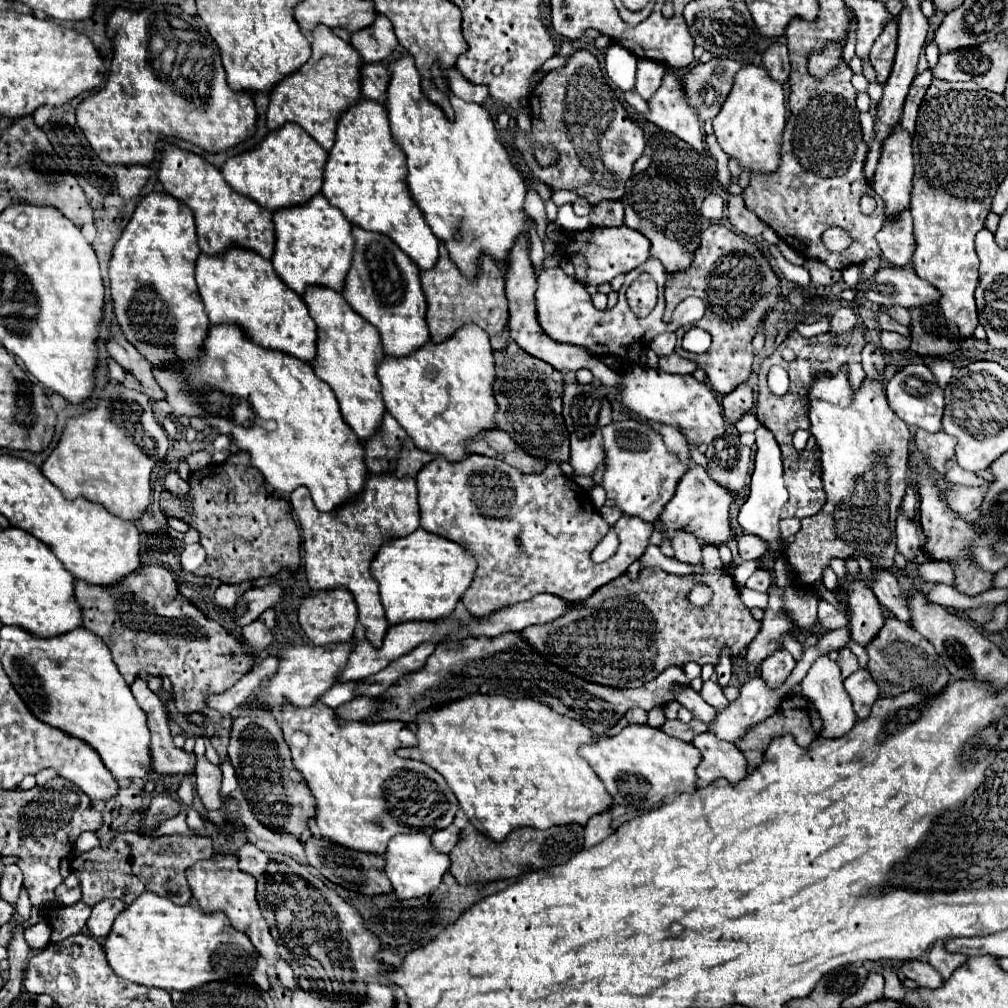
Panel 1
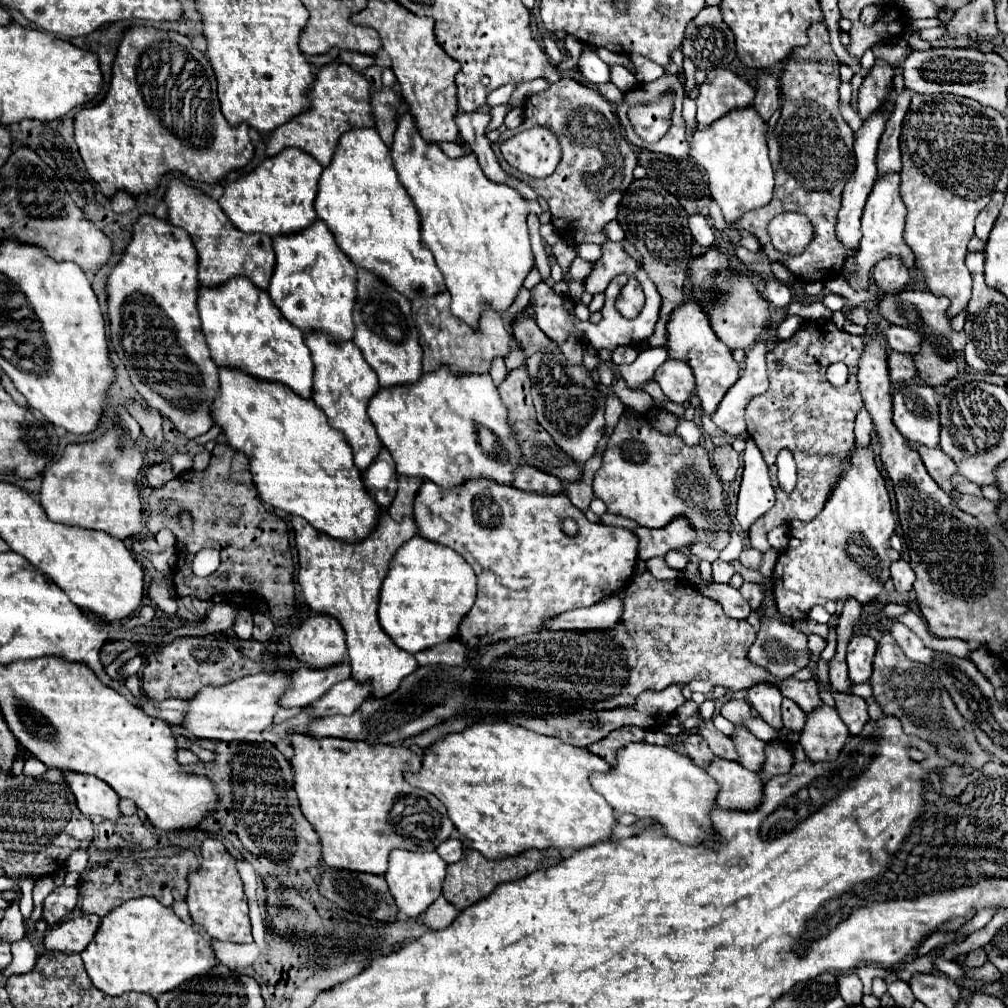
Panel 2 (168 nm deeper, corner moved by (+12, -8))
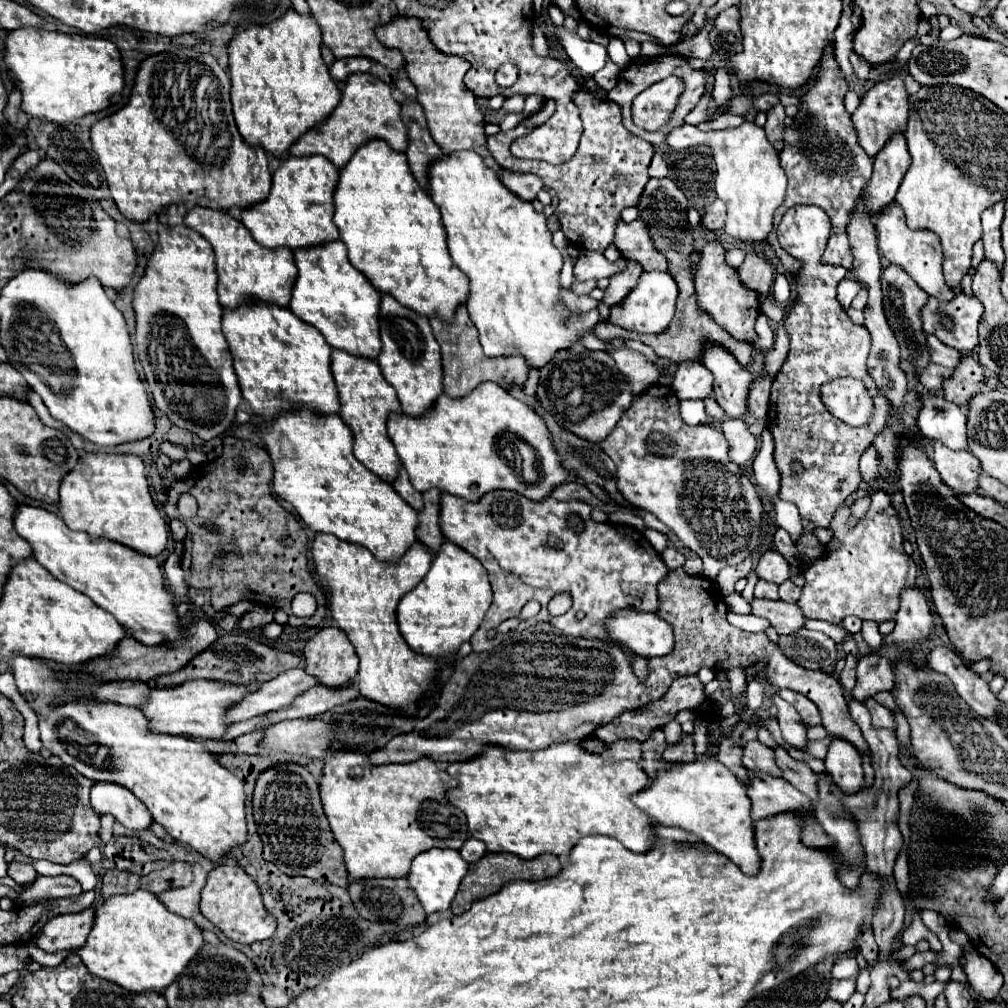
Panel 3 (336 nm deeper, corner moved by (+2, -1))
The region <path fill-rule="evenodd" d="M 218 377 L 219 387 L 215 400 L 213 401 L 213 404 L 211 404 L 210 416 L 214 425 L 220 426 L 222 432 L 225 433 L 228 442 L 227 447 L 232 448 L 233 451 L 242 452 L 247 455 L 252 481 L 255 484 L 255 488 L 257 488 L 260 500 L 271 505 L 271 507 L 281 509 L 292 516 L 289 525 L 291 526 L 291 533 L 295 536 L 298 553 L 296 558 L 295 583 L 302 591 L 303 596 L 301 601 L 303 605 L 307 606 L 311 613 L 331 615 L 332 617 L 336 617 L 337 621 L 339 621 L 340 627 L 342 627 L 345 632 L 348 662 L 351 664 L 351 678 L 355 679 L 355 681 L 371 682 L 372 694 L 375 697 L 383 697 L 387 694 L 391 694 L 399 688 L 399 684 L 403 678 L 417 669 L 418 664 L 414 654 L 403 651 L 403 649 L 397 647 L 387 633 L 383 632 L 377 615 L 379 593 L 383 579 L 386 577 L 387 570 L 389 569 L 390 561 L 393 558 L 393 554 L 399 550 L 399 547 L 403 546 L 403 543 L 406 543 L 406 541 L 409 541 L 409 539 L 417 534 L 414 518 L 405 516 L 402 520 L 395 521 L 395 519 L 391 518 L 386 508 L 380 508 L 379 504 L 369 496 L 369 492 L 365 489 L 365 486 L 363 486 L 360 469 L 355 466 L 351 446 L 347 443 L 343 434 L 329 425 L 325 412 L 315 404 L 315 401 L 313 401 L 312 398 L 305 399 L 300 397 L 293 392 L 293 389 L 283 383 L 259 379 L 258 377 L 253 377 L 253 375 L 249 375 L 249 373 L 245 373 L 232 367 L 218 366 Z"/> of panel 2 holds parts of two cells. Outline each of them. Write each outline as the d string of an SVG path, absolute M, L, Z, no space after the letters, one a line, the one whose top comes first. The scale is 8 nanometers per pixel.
M218 366L218 377L219 387L216 393L215 400L211 404L210 416L214 425L220 426L222 432L225 433L227 439L227 447L232 448L233 451L242 452L247 455L249 459L250 474L252 481L257 488L258 497L262 502L271 505L276 509L281 509L291 516L302 517L304 521L308 521L311 526L314 527L316 532L325 533L347 542L362 541L363 538L367 537L373 529L375 529L376 522L378 521L378 514L380 512L380 506L369 496L369 492L363 486L360 469L355 466L353 452L349 443L347 443L345 436L341 434L337 429L334 429L329 425L325 412L315 404L312 398L303 398L293 392L293 389L278 383L277 381L266 381L265 379L259 379L253 377L249 373L245 373L239 369L232 367L221 367Z
M380 508L375 529L362 541L354 542L342 541L325 533L316 532L314 527L308 521L304 521L302 517L292 516L289 525L297 544L295 583L302 591L303 605L307 606L311 613L331 615L339 621L340 627L345 632L348 662L351 664L351 678L355 681L371 682L372 694L375 697L383 697L396 691L401 680L415 671L418 664L414 654L397 647L387 633L383 632L377 615L379 593L393 554L403 546L403 543L417 534L414 518L405 516L402 520L395 521L386 508Z

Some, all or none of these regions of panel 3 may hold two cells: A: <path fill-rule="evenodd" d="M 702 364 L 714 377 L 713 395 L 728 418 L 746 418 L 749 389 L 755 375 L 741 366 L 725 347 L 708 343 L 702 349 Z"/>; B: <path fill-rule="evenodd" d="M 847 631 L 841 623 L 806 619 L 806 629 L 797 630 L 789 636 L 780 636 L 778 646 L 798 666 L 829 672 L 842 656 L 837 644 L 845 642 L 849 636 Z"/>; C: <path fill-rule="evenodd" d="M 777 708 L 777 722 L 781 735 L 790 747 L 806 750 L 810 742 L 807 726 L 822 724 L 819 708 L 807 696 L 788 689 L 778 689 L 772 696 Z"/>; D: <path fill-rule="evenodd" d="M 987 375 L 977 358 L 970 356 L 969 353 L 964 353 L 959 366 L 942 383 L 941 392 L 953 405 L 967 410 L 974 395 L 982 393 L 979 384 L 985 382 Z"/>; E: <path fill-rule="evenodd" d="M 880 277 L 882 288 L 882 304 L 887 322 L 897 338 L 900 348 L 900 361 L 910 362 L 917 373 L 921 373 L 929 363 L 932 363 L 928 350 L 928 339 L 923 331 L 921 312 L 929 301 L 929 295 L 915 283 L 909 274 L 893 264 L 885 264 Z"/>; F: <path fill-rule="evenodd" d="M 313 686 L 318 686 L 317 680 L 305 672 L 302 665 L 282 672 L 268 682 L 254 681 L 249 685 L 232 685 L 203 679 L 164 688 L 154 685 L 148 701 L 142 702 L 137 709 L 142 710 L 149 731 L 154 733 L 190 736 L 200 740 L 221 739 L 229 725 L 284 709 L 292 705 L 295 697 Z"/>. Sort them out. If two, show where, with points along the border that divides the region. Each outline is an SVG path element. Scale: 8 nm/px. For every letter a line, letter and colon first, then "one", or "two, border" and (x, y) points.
A: one
B: two, border (806, 629), (821, 631), (828, 635), (836, 644)
C: two, border (776, 693), (794, 708), (806, 726)
D: one
E: one
F: two, border (260, 683), (253, 691), (249, 691), (228, 708), (225, 712), (225, 722), (228, 725)

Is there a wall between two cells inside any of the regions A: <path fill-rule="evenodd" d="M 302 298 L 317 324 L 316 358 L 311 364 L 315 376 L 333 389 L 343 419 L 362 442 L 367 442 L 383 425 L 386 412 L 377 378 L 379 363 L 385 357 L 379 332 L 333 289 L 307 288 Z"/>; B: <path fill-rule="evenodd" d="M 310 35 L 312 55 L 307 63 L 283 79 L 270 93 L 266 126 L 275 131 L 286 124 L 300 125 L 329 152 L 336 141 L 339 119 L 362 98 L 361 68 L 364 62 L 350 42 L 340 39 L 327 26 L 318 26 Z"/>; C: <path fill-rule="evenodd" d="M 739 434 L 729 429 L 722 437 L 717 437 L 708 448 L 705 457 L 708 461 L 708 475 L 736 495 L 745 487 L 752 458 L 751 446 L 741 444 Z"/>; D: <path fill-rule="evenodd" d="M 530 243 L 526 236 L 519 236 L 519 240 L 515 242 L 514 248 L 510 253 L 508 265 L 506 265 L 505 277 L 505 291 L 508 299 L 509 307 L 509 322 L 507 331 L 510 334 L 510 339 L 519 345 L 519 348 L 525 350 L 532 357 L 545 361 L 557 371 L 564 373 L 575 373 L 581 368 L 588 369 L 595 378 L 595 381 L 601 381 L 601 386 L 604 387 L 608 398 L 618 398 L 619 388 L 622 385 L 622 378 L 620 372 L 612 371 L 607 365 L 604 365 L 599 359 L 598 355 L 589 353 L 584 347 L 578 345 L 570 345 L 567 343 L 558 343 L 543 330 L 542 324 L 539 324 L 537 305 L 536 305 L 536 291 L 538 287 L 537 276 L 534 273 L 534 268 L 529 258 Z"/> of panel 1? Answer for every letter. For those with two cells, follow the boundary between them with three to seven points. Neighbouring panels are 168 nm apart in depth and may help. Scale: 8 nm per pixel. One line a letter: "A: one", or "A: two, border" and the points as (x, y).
A: one
B: one
C: one
D: one

